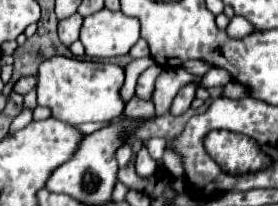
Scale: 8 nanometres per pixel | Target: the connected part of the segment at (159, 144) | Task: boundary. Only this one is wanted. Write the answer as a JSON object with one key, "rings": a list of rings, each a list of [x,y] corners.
{"rings":[[[150,138],[150,140],[146,142],[146,146],[148,146],[150,156],[152,156],[154,160],[160,160],[162,154],[164,154],[164,150],[166,150],[166,138]]]}

